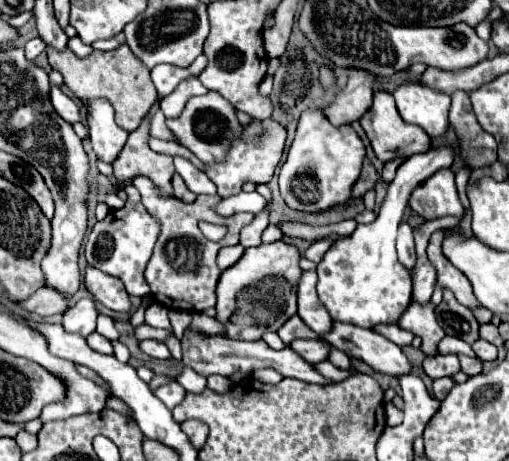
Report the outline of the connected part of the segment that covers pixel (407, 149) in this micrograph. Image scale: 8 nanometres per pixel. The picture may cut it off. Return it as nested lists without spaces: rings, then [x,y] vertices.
[[[384,89],[374,91],[372,107],[360,117],[360,125],[366,131],[366,137],[370,139],[370,145],[380,161],[390,161],[398,155],[410,157],[414,153],[424,153],[430,149],[430,137],[426,131],[422,131],[422,127],[410,127],[408,123],[402,123],[398,109],[394,107],[394,97]]]

